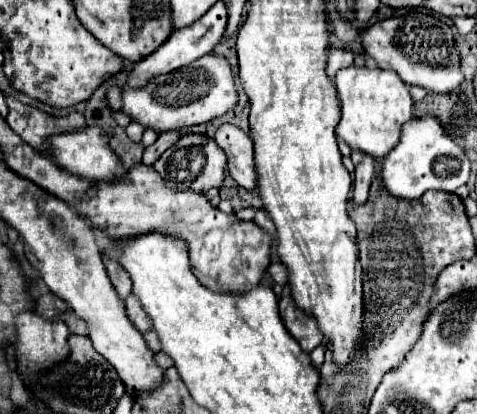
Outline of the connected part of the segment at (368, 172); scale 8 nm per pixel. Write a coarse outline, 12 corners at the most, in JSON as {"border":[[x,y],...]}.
{"border":[[352,150],[356,166],[352,204],[368,198],[376,160]]}

